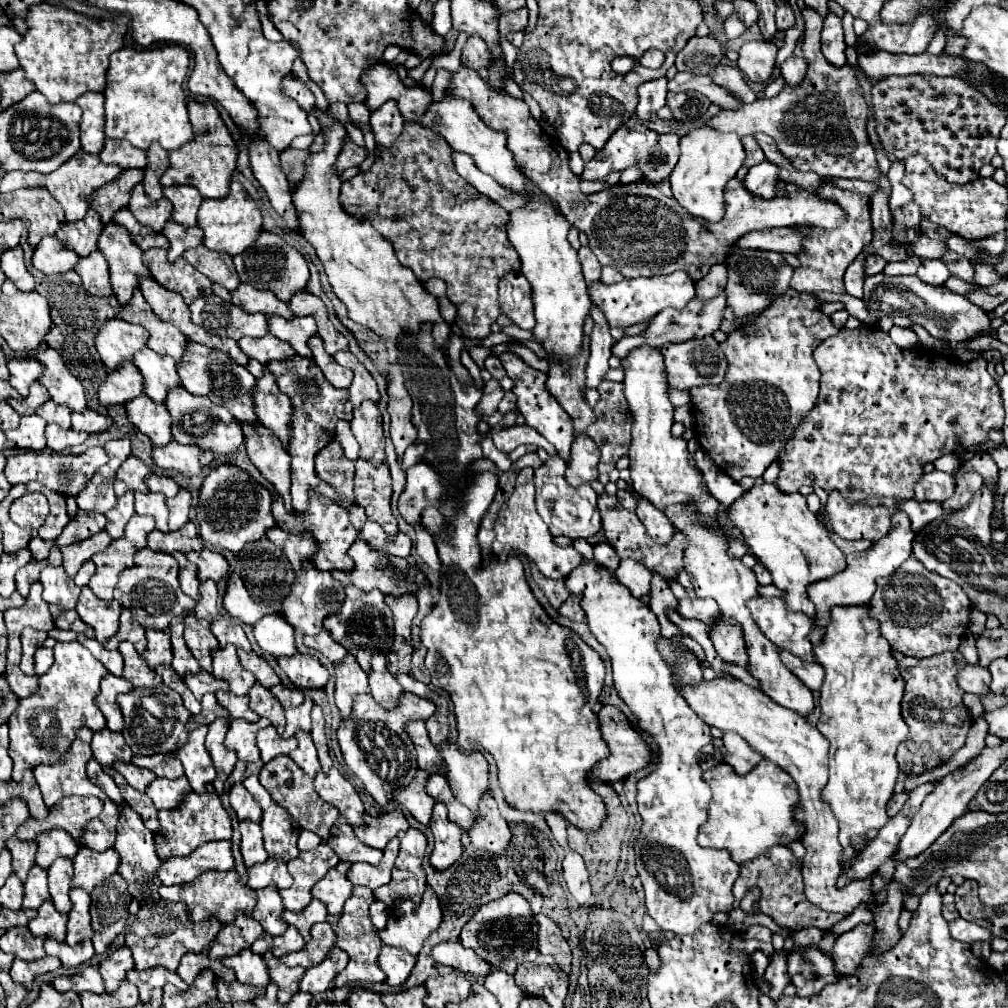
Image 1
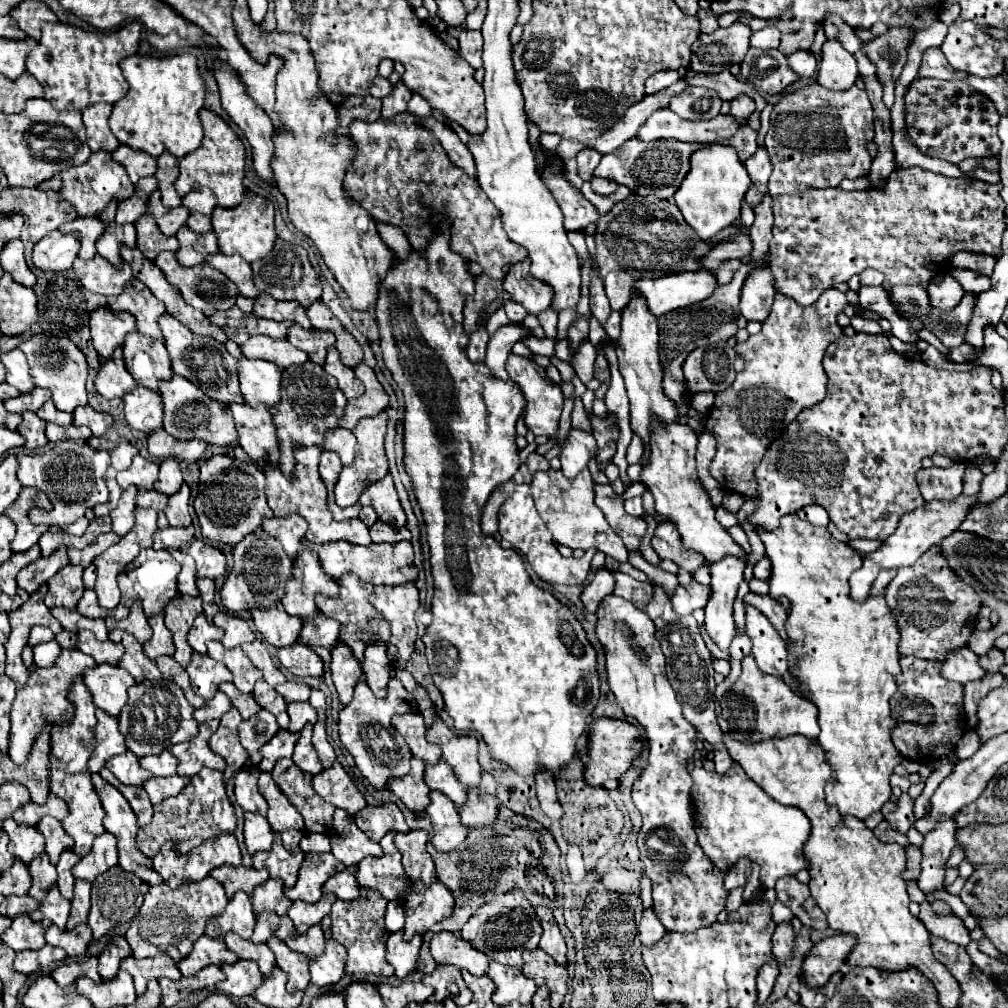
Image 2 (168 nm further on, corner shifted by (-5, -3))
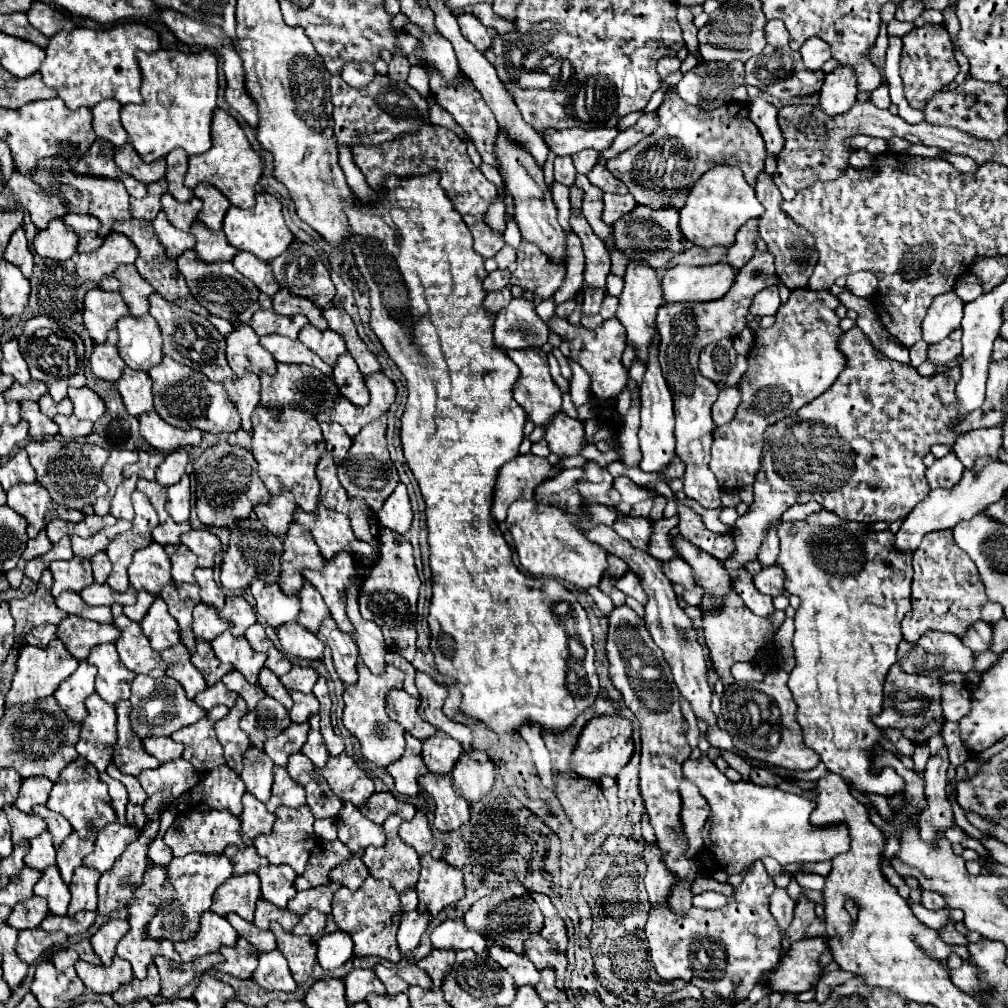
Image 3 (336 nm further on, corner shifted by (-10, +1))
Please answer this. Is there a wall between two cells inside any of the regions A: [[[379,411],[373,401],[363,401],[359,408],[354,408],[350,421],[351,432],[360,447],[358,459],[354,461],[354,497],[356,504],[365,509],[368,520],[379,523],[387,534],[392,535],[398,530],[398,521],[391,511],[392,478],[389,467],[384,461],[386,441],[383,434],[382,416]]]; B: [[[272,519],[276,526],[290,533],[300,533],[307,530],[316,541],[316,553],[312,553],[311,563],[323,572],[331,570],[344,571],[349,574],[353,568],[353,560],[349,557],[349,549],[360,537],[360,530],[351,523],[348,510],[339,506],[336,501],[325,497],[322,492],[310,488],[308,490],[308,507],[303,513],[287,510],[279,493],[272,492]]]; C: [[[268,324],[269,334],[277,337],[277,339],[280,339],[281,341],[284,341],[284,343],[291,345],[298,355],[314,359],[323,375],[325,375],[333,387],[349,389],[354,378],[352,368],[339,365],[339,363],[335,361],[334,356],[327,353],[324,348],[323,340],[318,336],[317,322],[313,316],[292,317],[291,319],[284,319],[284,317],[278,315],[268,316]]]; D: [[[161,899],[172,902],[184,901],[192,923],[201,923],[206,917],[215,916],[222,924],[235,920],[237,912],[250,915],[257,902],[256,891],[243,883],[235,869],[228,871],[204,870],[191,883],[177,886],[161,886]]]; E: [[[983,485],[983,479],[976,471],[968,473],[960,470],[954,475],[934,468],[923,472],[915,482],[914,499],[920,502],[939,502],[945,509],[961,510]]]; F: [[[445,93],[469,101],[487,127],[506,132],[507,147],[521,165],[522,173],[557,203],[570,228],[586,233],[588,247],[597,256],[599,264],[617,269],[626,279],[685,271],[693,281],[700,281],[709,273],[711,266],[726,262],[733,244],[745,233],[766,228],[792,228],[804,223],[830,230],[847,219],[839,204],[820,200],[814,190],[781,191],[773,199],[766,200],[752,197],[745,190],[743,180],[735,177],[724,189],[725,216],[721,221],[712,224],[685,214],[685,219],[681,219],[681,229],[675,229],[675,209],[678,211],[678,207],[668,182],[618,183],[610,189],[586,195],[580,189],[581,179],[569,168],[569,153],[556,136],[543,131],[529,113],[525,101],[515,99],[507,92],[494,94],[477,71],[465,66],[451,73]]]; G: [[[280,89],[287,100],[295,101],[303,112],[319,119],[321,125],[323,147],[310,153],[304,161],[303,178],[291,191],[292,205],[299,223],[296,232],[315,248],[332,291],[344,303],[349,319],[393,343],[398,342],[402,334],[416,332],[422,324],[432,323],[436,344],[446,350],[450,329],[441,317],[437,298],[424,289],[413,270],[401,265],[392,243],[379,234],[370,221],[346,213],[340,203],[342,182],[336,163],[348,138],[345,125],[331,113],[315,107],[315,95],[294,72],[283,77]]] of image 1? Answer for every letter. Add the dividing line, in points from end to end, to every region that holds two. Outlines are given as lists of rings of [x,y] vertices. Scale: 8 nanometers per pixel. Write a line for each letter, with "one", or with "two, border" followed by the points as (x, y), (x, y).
A: two, border (358, 458), (368, 460), (375, 465), (384, 462)
B: one
C: two, border (317, 334), (307, 342), (312, 357)
D: one
E: two, border (955, 475), (954, 491), (942, 504)
F: one
G: one

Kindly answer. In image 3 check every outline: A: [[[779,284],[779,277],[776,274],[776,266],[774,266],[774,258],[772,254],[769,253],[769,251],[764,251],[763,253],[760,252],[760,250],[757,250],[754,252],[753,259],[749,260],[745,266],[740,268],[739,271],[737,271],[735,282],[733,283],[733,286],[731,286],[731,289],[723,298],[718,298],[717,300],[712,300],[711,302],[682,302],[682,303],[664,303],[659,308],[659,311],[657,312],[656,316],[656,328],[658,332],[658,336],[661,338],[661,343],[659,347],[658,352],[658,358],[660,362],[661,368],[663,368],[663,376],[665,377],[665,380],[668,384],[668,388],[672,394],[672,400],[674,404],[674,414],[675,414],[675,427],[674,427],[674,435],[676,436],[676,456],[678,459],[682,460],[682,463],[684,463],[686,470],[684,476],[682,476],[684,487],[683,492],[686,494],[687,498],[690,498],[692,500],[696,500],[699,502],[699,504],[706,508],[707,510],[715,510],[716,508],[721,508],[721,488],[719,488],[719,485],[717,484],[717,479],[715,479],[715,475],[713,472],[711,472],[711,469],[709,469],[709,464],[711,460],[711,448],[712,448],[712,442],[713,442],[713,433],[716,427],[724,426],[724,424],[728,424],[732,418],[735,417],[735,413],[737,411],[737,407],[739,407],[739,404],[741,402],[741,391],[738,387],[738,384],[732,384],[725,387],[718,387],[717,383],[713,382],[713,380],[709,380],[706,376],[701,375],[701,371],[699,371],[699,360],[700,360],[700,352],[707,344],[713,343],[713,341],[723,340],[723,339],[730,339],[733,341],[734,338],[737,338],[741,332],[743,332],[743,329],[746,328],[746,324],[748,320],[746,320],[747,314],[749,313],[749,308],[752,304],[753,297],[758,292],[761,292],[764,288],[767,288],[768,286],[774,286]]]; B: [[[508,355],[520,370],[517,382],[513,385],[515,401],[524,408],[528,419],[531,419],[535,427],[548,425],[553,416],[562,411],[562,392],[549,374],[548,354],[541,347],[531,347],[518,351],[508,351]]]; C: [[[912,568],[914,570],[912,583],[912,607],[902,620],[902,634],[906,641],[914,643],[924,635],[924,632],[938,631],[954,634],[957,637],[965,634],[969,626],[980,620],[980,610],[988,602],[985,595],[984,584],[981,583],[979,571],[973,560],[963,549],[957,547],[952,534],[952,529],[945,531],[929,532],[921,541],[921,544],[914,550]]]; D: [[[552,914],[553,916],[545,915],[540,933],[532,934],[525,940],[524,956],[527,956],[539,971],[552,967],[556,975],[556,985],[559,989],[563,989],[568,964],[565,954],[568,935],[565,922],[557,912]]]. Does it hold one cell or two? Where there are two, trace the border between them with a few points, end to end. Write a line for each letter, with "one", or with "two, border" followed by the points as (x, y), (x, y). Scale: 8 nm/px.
A: two, border (721, 388), (711, 406), (711, 419), (715, 427)
B: one
C: one
D: two, border (540, 932), (545, 939), (548, 939), (564, 953)

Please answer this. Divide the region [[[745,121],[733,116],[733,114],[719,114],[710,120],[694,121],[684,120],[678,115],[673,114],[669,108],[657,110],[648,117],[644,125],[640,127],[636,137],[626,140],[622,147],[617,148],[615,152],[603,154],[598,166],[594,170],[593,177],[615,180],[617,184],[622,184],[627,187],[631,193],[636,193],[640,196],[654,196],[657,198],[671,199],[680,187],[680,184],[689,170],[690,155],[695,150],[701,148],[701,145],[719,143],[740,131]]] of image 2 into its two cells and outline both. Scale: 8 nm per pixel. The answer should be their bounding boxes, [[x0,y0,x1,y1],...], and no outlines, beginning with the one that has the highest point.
[[636,108,745,145],[593,137,701,199]]

